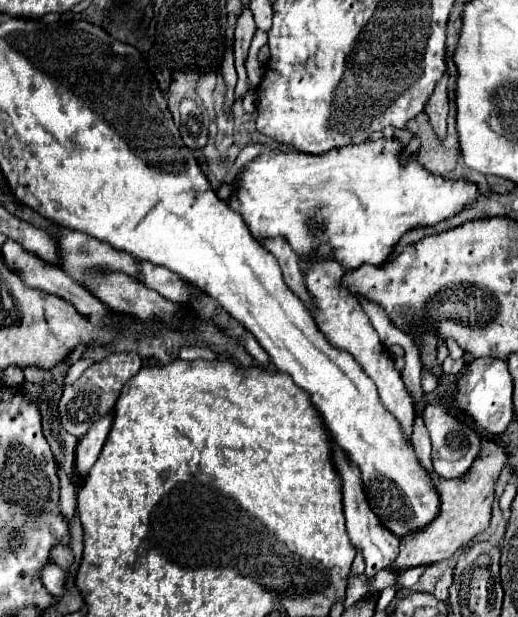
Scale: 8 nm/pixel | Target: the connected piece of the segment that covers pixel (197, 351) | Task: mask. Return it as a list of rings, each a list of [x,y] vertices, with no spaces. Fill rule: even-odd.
[[[186,345],[180,349],[180,359],[186,359],[186,361],[196,361],[196,359],[204,359],[204,361],[216,361],[216,353],[210,351],[208,347],[204,345]]]

